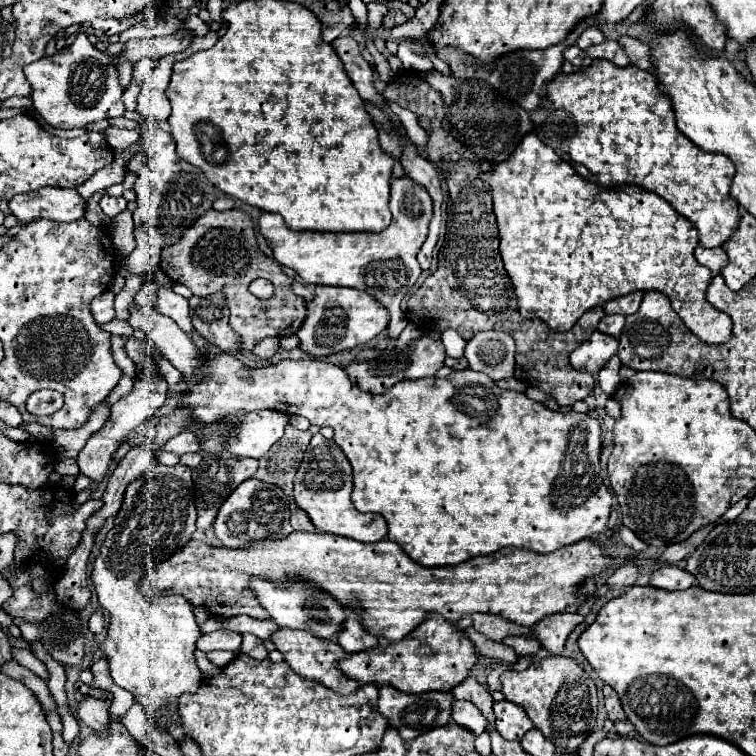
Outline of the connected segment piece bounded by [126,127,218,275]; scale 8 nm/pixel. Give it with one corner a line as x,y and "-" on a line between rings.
154,127
142,135
142,141
148,147
136,153
128,163
128,169
138,175
134,185
138,209
134,211
136,249
126,257
126,267
136,275
144,275
148,271
154,273
160,265
162,247
178,243
184,231
194,225
200,215
212,209
212,203
218,197
218,189
204,177
204,173
176,155
170,133

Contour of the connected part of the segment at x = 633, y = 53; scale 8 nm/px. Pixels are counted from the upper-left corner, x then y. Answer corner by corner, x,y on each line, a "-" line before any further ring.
622,37
620,43
622,43
622,47
626,49
630,61
632,61
636,67
646,69
646,71
654,71
654,63
652,63
652,59
650,59
650,57
652,57
652,51
650,51
650,47
648,47
646,43
640,43
640,41
630,39
630,37

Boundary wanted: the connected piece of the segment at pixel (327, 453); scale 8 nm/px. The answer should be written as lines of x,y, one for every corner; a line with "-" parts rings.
316,433
296,471
296,479
294,479
296,505
308,513
310,521
316,525
318,531
350,537
362,543
376,543
384,539
388,533
384,517
376,513
360,513
350,501
352,487
354,485
352,485
350,461
332,439
326,439
322,433

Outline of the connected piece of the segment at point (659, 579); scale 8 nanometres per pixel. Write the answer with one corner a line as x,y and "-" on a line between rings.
668,563
668,565
658,567
650,575
650,585
668,589
668,591
678,591
678,589
688,589
688,587
696,585
696,579
686,569
674,565
674,563

